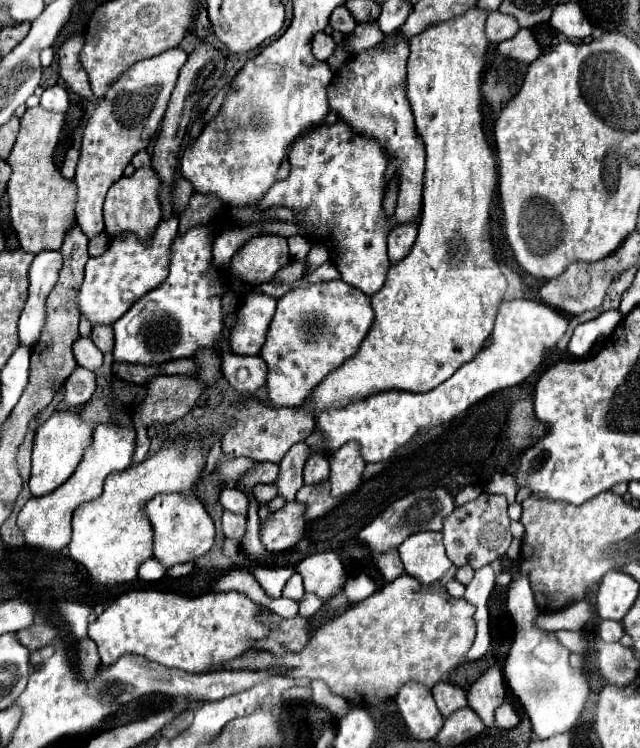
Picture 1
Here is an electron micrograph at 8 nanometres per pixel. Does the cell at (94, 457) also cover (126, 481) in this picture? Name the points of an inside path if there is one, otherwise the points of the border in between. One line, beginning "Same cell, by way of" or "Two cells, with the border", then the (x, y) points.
Two cells, with the border (71, 539), (71, 520), (74, 511), (80, 505), (102, 495), (103, 486), (108, 475), (121, 473), (132, 464)

